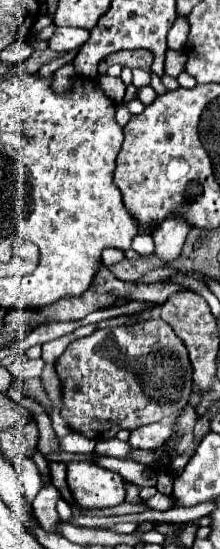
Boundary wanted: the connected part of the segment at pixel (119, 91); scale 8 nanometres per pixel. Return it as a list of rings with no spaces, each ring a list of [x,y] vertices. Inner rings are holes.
[[[99,76],[97,84],[103,92],[107,92],[117,104],[123,100],[125,96],[125,84],[119,78],[111,78],[111,76]]]

